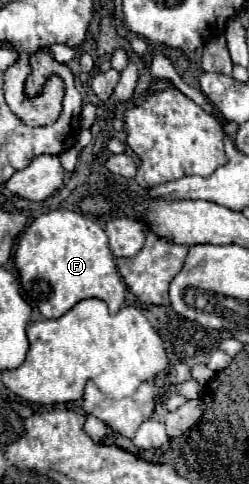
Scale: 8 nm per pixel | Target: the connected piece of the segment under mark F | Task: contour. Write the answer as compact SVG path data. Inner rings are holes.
M60 208L38 216L18 242L16 268L26 296L36 302L44 318L60 318L84 298L104 300L112 314L124 304L126 284L108 248L108 236L84 214Z

